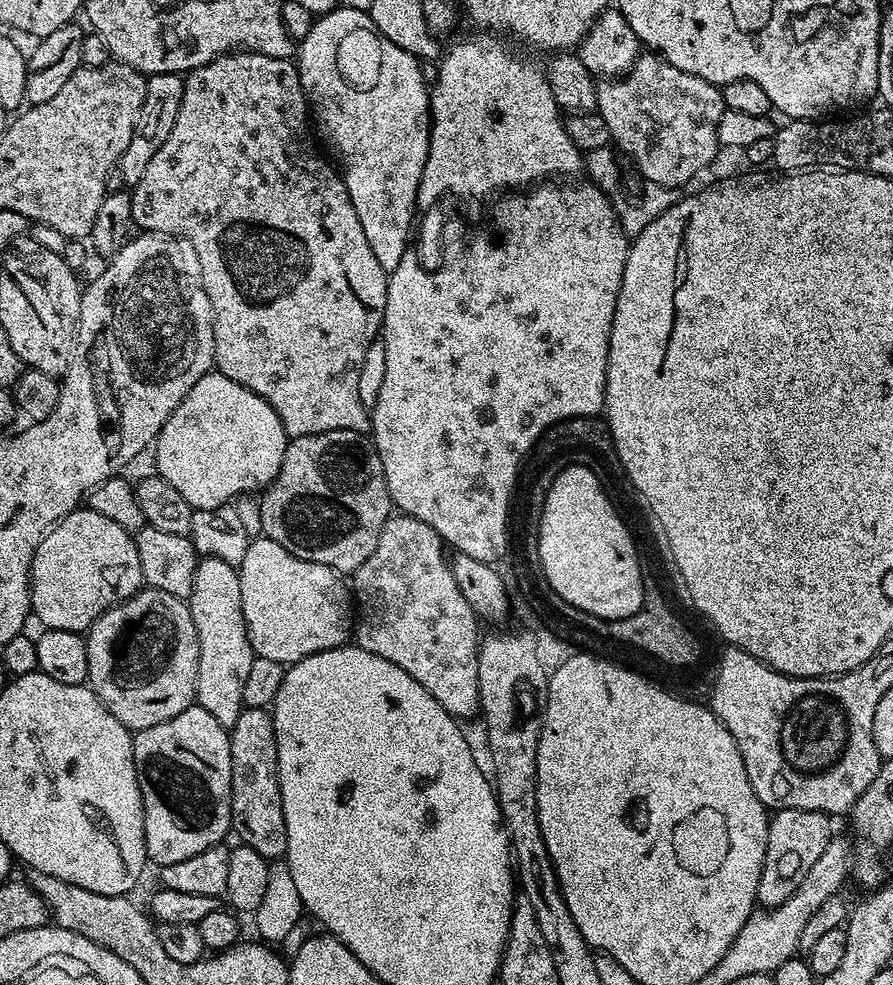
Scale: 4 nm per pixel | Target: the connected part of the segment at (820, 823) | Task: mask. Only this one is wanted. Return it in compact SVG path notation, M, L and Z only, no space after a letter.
M782 808L771 813L768 821L766 858L762 866L762 878L758 882L757 901L765 909L776 908L786 902L802 886L802 878L810 874L810 866L822 858L822 850L831 842L834 829L827 812L807 812Z

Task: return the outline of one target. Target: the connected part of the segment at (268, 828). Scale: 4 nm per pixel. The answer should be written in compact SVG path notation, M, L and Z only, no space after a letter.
M243 708L238 722L230 729L230 758L232 759L232 827L240 844L262 854L270 862L281 859L288 851L286 842L286 818L282 814L282 794L278 782L278 750L274 722L268 708Z

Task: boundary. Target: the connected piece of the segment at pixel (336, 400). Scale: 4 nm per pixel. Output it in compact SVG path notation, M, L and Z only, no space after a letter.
M233 50L233 51L231 51L231 52L228 52L228 53L226 53L226 54L225 54L225 56L219 56L219 57L218 57L218 58L214 58L214 59L213 59L213 60L211 60L211 61L210 61L210 62L209 62L209 63L208 63L208 64L204 64L204 65L202 65L202 67L200 67L200 68L196 68L196 69L195 69L195 70L193 70L193 71L192 71L192 72L189 72L189 73L187 73L187 75L185 75L185 76L184 76L184 93L183 93L183 94L182 94L182 106L178 106L178 118L174 118L174 130L170 130L170 138L166 138L166 142L162 142L162 150L158 150L158 154L154 154L154 159L152 159L152 160L151 160L151 162L150 162L150 166L146 166L146 174L142 174L142 178L141 178L141 179L140 179L140 180L139 180L139 181L138 181L138 182L137 182L137 184L135 184L135 186L134 186L134 187L133 187L133 188L132 188L132 189L131 189L131 192L130 192L130 193L131 193L131 198L132 198L132 208L133 208L133 222L134 222L134 224L135 224L135 227L136 227L136 228L137 228L137 229L140 229L140 230L143 230L143 231L144 231L144 232L145 232L145 233L148 233L148 234L159 234L159 235L160 235L160 236L161 236L161 237L164 237L164 238L169 238L169 237L168 237L168 236L185 236L185 238L186 238L186 239L188 239L188 240L189 240L189 242L190 242L190 243L192 243L192 252L193 252L193 254L194 254L194 255L196 255L196 260L197 260L197 262L198 262L198 263L200 263L200 277L198 277L198 283L199 283L199 285L200 285L200 287L201 287L201 288L203 288L203 289L204 289L204 292L205 292L205 294L207 294L207 296L208 296L208 297L209 297L209 298L210 298L210 306L211 306L211 307L212 307L212 316L213 316L213 318L214 318L214 368L215 368L215 371L217 371L217 372L221 372L221 373L222 373L222 374L226 374L226 378L234 378L234 382L238 382L238 386L246 386L246 390L250 390L250 391L251 391L251 392L253 392L253 393L254 393L254 394L258 394L258 395L259 395L259 396L261 396L261 397L262 397L262 399L264 399L264 400L265 400L265 401L266 401L266 403L267 403L267 404L268 404L268 405L269 405L269 406L270 406L270 407L272 407L272 408L273 408L273 410L274 410L274 411L276 411L276 413L277 413L277 414L278 414L278 418L279 418L279 419L280 419L280 421L281 421L281 422L282 422L282 426L283 426L283 427L284 427L284 429L286 429L286 431L287 431L287 432L288 432L288 435L289 435L289 437L293 437L293 436L305 436L305 435L306 435L306 434L322 434L322 433L323 433L323 432L325 432L325 431L326 431L326 430L354 430L354 431L355 431L355 432L363 432L363 433L367 433L367 432L368 432L368 431L369 431L369 428L370 428L370 408L369 408L369 405L368 405L368 404L367 404L367 403L366 403L366 400L365 400L365 404L364 404L364 400L363 400L363 398L362 398L362 397L360 397L360 371L362 371L362 370L363 370L363 368L364 368L364 359L366 359L366 358L367 358L367 356L368 356L368 351L370 351L370 350L371 350L371 348L372 348L372 343L374 343L374 342L375 342L375 340L376 340L376 343L377 343L377 340L378 340L378 337L379 337L379 336L380 336L380 335L381 335L381 332L382 332L382 329L383 329L383 327L384 327L384 311L385 311L385 310L386 310L386 290L387 290L387 289L388 289L388 277L389 277L389 273L386 273L386 272L384 272L384 271L383 271L383 270L382 270L382 266L378 266L378 258L374 258L374 254L373 254L373 253L372 253L372 252L371 252L371 250L370 250L370 242L366 242L366 234L365 234L365 233L364 233L364 231L363 231L363 230L362 230L362 222L358 222L358 214L357 214L357 213L356 213L356 211L355 211L355 210L354 210L354 206L353 206L353 205L352 205L352 203L351 203L351 202L350 202L350 194L349 194L349 193L348 193L348 191L347 191L347 190L346 190L346 186L345 186L345 185L344 185L344 177L343 177L343 176L341 176L341 175L340 175L340 173L339 173L339 171L337 171L337 169L336 169L336 168L335 168L335 167L333 167L333 165L332 165L332 168L331 168L331 166L330 166L330 165L328 165L328 164L327 164L327 162L326 162L326 161L324 161L324 156L323 156L323 154L322 154L322 153L320 153L320 152L319 152L319 150L318 150L318 149L316 149L316 144L317 144L317 141L316 141L316 140L315 140L315 139L314 139L314 136L313 136L313 140L314 140L314 141L312 141L312 136L311 136L311 134L310 134L310 133L308 133L308 124L309 124L309 128L310 128L310 109L309 109L309 106L308 106L308 100L307 100L307 98L305 98L305 96L304 96L304 91L303 91L303 90L302 90L302 82L301 82L301 81L300 81L300 69L299 69L299 67L297 67L297 65L296 65L296 64L295 64L295 63L293 63L293 61L292 61L292 60L291 60L291 59L287 59L287 60L283 60L283 59L282 59L282 58L270 58L270 57L269 57L269 56L267 56L267 55L266 55L266 54L258 54L258 53L257 53L257 52L249 52L249 51L247 51L247 50Z

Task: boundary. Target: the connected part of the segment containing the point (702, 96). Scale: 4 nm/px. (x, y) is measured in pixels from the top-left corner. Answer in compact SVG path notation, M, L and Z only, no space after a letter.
M655 54L641 55L623 78L601 79L596 85L596 112L609 127L611 143L621 153L626 152L634 160L641 177L667 188L685 187L684 184L715 158L718 141L728 148L742 150L761 138L774 138L777 129L771 117L725 109L723 91L717 85L706 82L697 75L678 70L676 66L666 63Z

